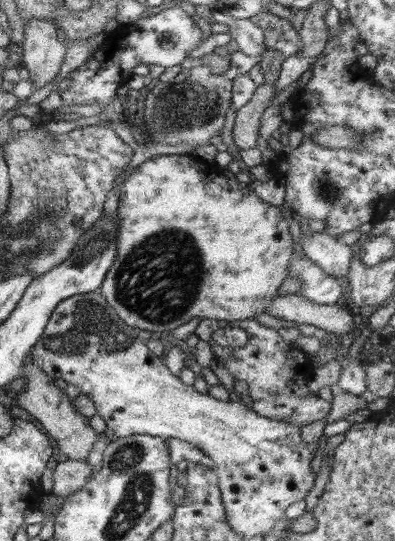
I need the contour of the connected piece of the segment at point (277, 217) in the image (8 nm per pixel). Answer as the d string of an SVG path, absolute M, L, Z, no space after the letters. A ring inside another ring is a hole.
M172 154L168 156L156 156L142 162L140 165L133 168L128 174L123 176L118 190L118 227L116 235L116 262L111 264L103 283L101 284L100 292L106 297L108 304L118 313L118 316L128 325L142 331L150 331L160 334L166 331L172 331L186 322L190 322L192 318L212 318L218 322L230 322L244 319L254 319L257 314L266 312L270 316L283 318L284 320L292 320L309 330L312 326L322 328L326 332L344 336L355 330L359 324L357 314L353 307L345 306L343 303L336 305L325 305L315 303L313 300L307 299L298 293L286 294L281 296L278 294L278 288L283 283L285 278L289 276L291 260L293 259L294 247L292 235L287 219L284 218L278 207L271 206L268 202L264 202L262 197L259 197L250 187L238 181L236 177L227 178L221 173L220 166L214 161L198 161L190 154L180 155Z

